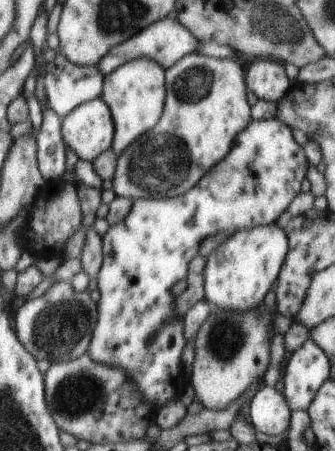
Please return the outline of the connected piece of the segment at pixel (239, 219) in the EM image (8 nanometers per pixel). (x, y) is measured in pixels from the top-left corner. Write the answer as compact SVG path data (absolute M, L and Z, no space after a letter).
M277 116L269 119L252 119L248 126L241 133L237 134L235 141L233 142L230 152L220 162L217 162L212 169L209 170L190 190L187 190L184 194L175 197L160 197L145 198L133 201L128 216L122 222L109 225L109 229L106 234L101 236L103 261L97 276L97 290L100 293L100 297L97 301L97 323L94 327L94 332L89 344L89 355L99 363L104 363L108 366L118 367L124 369L127 375L135 382L135 387L139 393L143 394L145 401L148 404L154 406L155 410L160 410L168 402L175 399L180 399L182 396L186 396L189 390L189 381L184 375L182 358L182 349L187 344L187 340L184 336L183 322L184 318L177 317L175 313L175 296L172 293L172 286L187 278L189 271L190 261L198 256L198 250L200 245L208 236L216 235L218 232L236 232L242 229L250 229L259 226L266 226L275 224L280 218L280 215L290 206L290 203L296 198L296 195L301 192L300 186L302 186L302 180L307 178L307 168L310 166L307 161L305 150L298 145L298 142L292 135L292 128L287 124L284 124Z

